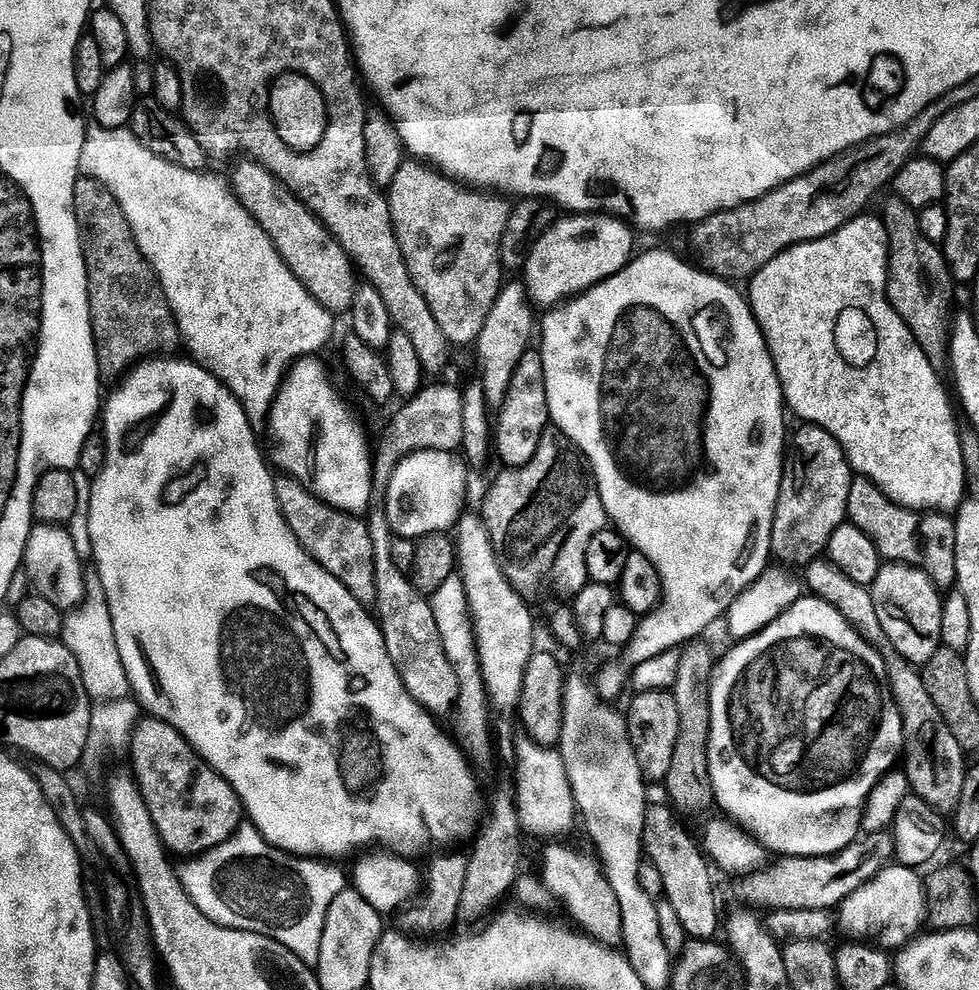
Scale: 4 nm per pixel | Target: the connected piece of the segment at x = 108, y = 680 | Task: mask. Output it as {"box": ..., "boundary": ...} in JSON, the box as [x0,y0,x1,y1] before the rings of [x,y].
{"box":[62,610,132,706],"boundary":[[[82,610],[68,612],[64,617],[62,643],[78,658],[78,666],[82,670],[82,678],[86,682],[86,690],[93,701],[100,700],[107,706],[115,705],[129,699],[132,682],[122,660],[120,646],[116,641],[116,630],[112,614],[108,610],[87,613]]]}

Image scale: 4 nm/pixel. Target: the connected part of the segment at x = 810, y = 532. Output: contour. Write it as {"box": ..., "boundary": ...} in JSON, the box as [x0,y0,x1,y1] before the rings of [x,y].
{"box":[772,427,854,570],"boundary":[[[801,427],[790,448],[790,471],[776,503],[776,521],[772,527],[772,556],[781,565],[800,570],[825,555],[834,530],[848,520],[854,469],[844,448],[824,428]]]}

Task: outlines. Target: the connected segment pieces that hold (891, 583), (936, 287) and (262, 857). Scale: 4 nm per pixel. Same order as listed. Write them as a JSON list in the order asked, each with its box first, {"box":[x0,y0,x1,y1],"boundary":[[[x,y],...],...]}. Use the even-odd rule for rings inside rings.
[{"box":[870,562,944,666],"boundary":[[[888,562],[881,567],[878,578],[870,586],[874,610],[884,631],[883,639],[892,643],[892,648],[904,660],[923,666],[938,654],[942,638],[942,610],[944,596],[935,580],[923,568],[899,562]]]},{"box":[882,194,953,369],"boundary":[[[892,194],[884,204],[882,219],[888,232],[888,297],[898,310],[916,341],[936,369],[949,367],[948,342],[950,339],[950,317],[953,315],[952,271],[944,257],[941,245],[924,233],[920,225],[921,213],[907,204],[902,197]]]},{"box":[180,831,347,965],"boundary":[[[243,831],[239,837],[233,837],[223,846],[215,847],[201,857],[183,863],[186,865],[181,865],[180,880],[188,896],[216,925],[263,935],[290,949],[306,965],[317,965],[320,961],[321,934],[324,933],[329,906],[338,894],[347,891],[347,875],[345,878],[338,867],[330,865],[333,863],[284,853],[268,846],[260,833],[249,832]]]}]

